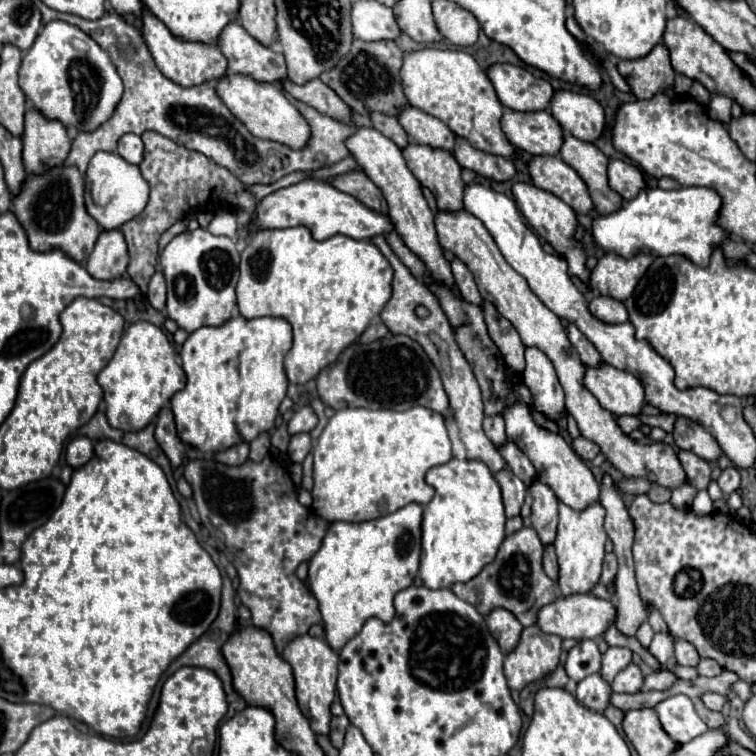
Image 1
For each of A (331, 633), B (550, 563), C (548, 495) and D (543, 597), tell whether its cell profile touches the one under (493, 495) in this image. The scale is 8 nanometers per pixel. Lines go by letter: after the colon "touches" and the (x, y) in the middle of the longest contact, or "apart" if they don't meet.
A: touches (420, 540)
B: apart
C: apart
D: touches (483, 567)

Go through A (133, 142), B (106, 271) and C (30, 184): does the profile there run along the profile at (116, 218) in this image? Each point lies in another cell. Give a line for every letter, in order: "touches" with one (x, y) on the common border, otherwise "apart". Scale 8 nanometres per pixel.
A: touches (125, 160)
B: touches (111, 229)
C: touches (86, 208)

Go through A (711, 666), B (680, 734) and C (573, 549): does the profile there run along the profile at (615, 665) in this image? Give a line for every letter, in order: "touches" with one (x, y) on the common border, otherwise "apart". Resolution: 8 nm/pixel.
A: apart
B: apart
C: apart

